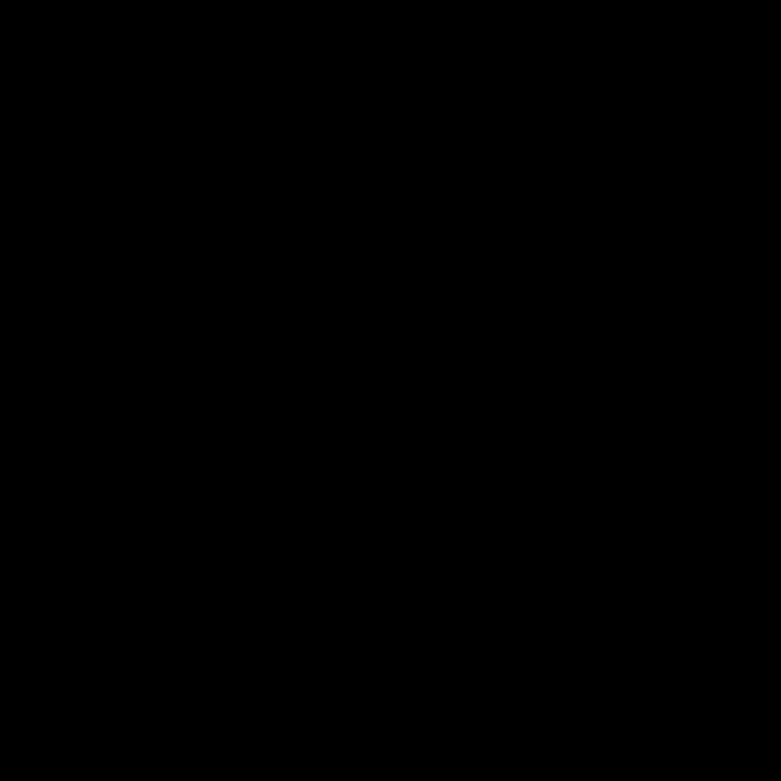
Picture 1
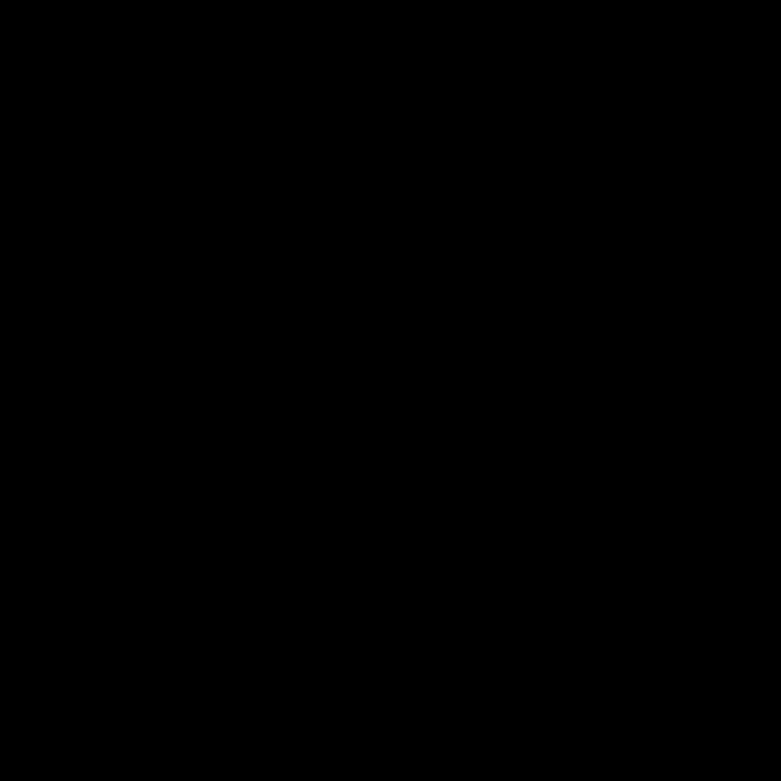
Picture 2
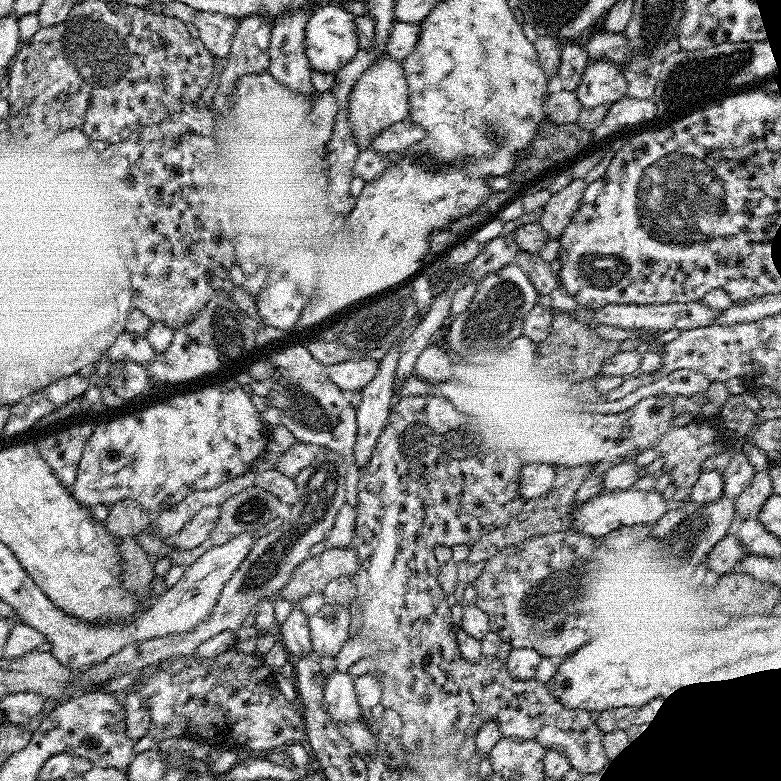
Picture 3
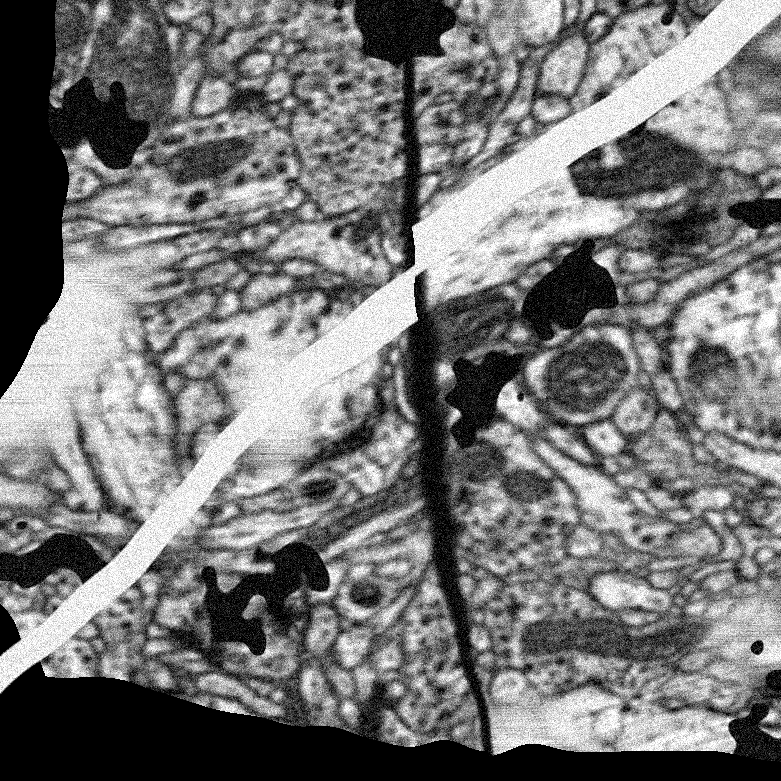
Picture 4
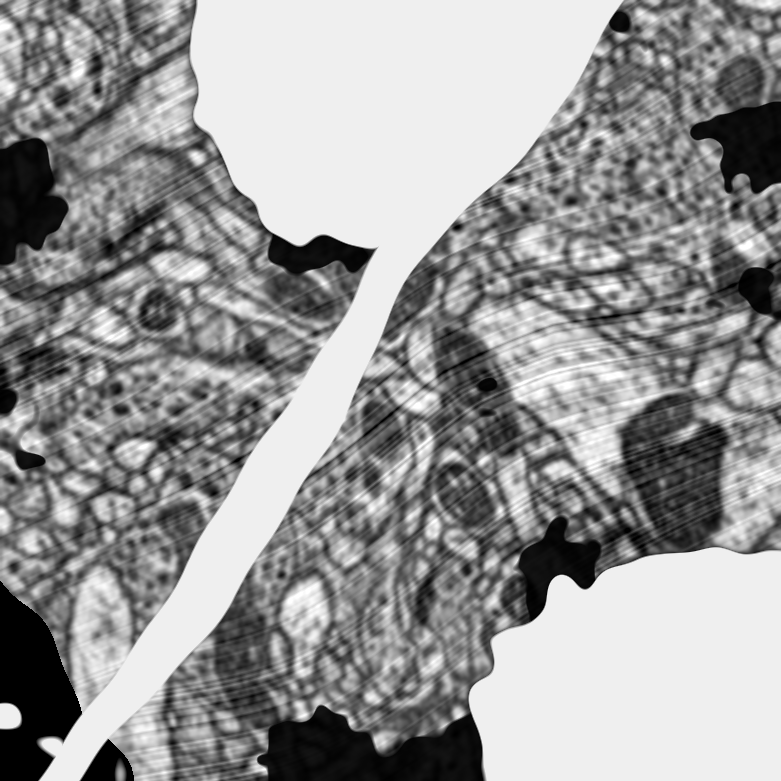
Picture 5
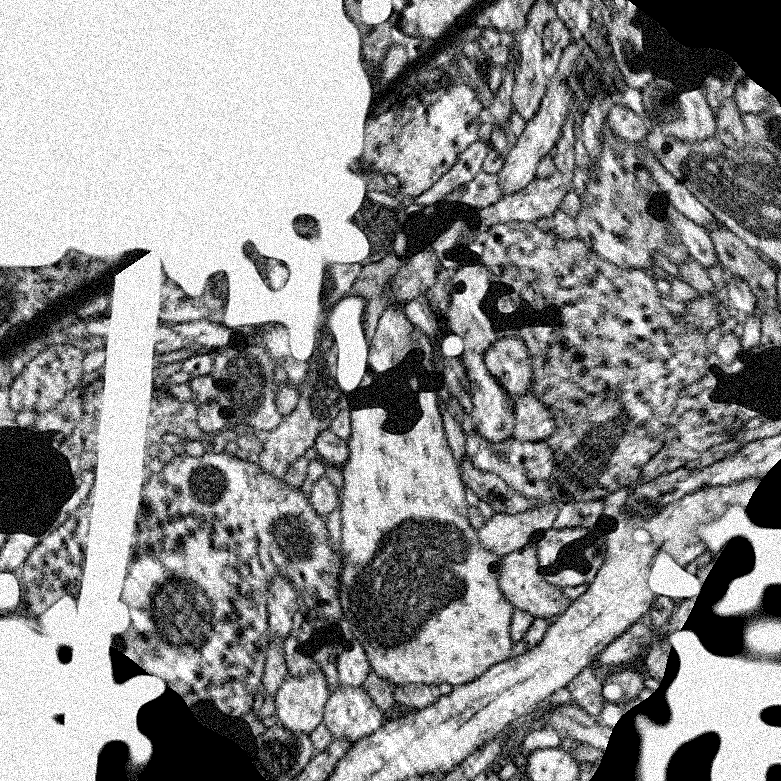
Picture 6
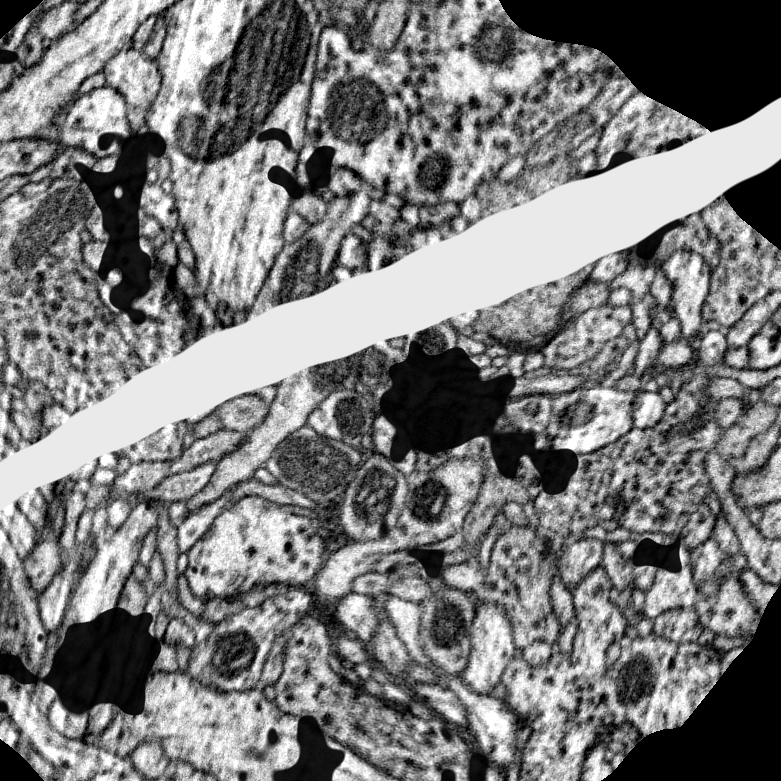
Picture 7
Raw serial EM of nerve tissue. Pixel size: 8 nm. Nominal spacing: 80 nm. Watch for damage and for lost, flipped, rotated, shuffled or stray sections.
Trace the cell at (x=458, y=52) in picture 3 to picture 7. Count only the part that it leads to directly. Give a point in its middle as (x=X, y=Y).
(x=234, y=60)

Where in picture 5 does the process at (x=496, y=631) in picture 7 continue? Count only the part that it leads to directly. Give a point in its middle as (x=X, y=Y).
(x=102, y=326)

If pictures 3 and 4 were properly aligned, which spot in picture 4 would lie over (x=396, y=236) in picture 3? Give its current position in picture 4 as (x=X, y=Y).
(x=528, y=221)

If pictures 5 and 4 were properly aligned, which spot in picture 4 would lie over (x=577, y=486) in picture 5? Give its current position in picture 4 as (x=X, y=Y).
(x=621, y=250)

